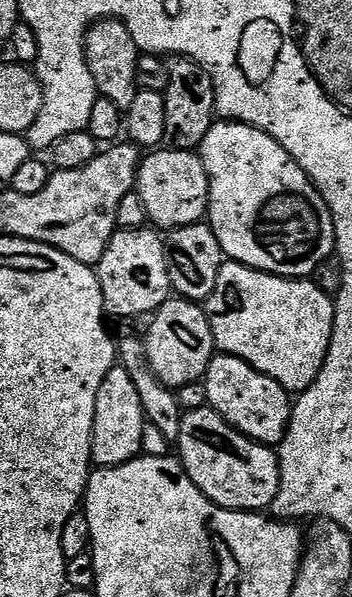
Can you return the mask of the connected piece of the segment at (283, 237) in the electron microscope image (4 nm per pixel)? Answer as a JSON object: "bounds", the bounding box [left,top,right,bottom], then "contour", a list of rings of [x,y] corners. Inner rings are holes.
{"bounds":[198,121,336,279],"contour":[[[216,121],[200,142],[198,154],[208,178],[206,222],[231,262],[280,275],[283,279],[306,279],[315,276],[315,271],[328,258],[333,258],[336,234],[330,209],[308,174],[282,145],[278,145],[278,141],[274,141],[274,137],[245,123]]]}

